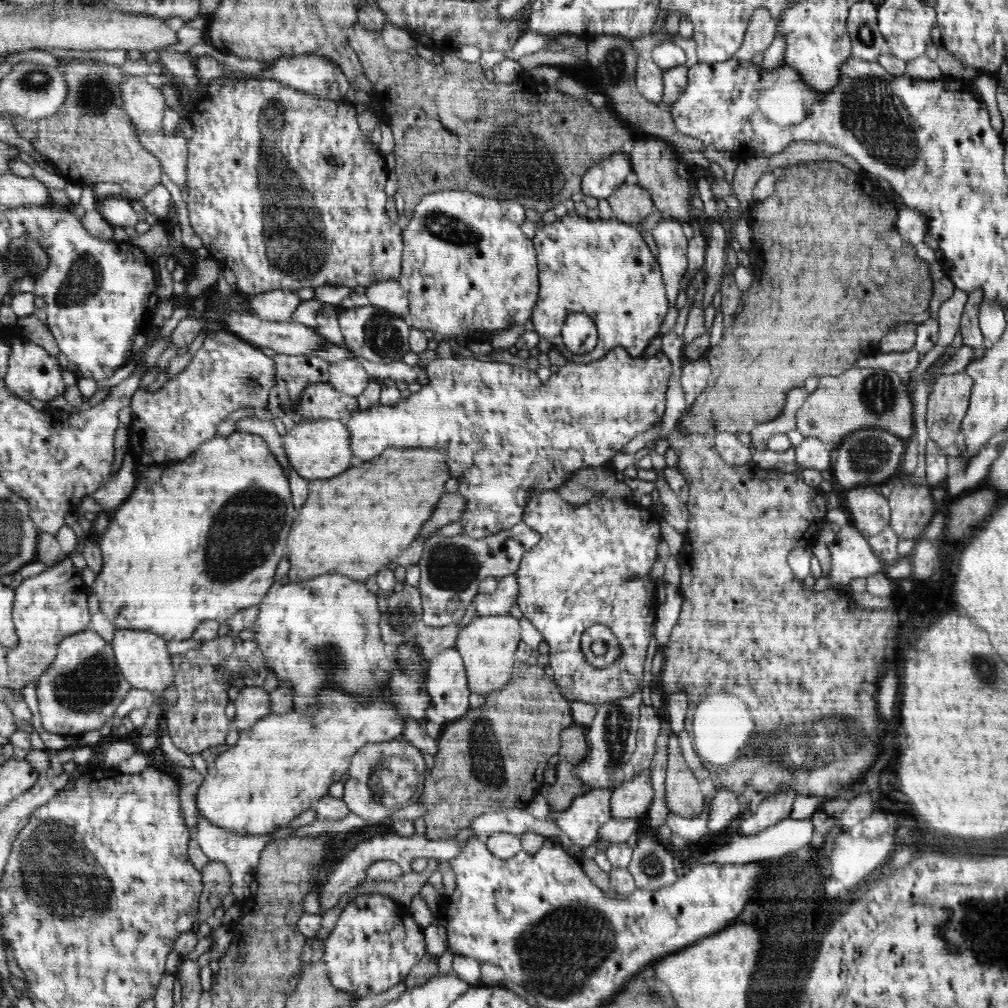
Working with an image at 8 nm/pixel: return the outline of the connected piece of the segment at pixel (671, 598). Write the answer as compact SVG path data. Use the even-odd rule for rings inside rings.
M663 582L663 584L664 586L660 589L660 591L663 592L663 594L661 596L660 606L657 609L654 632L656 637L657 648L661 648L664 651L666 642L669 641L672 628L676 625L676 622L678 622L678 618L682 610L683 599L678 584L666 585L665 582Z

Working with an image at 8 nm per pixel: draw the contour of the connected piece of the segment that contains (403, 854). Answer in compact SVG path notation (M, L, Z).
M391 834L385 838L374 837L369 841L363 843L358 843L354 849L352 849L342 860L338 866L336 866L335 871L331 876L327 878L327 882L323 885L322 893L319 896L320 910L325 913L326 910L334 908L338 904L338 900L343 894L349 892L358 884L366 880L367 867L372 865L373 862L380 859L390 859L397 862L400 867L402 867L402 872L412 872L410 871L412 860L414 858L435 858L440 861L448 861L454 858L463 849L465 841L458 843L454 838L450 839L440 839L440 840L430 840L426 837L421 837L419 835L412 835L410 837L403 837L398 834Z

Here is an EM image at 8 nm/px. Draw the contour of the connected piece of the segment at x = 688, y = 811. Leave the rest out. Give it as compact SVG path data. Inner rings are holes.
M672 733L668 740L668 768L665 776L665 802L670 812L682 817L695 817L700 814L705 805L705 796L700 790L700 784L696 775L688 768L680 745L678 746L678 735Z

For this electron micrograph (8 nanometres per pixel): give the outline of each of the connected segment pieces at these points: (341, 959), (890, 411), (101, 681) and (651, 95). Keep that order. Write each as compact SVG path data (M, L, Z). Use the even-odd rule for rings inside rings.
M380 893L358 895L350 901L323 943L324 951L318 958L326 963L331 983L357 999L386 992L404 981L427 953L425 935L412 914Z
M855 366L838 377L824 376L819 380L817 390L796 412L797 429L804 437L816 437L836 447L847 434L876 426L905 440L915 434L913 401L897 372Z
M93 628L84 630L80 634L72 634L60 642L56 658L52 660L48 670L39 676L35 684L42 728L52 735L71 737L98 731L109 718L114 716L114 712L117 712L118 706L127 697L131 687L131 684L118 669L110 643L106 642L102 636L98 636Z
M640 57L636 65L635 85L638 92L655 105L663 101L663 70L651 57Z

